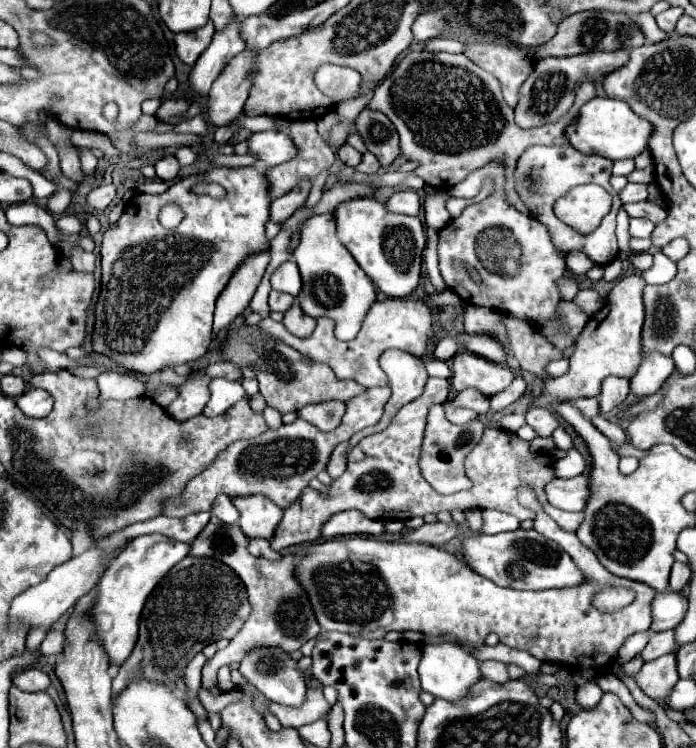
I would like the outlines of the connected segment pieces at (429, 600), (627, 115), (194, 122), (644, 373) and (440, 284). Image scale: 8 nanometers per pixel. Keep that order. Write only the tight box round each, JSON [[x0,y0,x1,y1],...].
[[296,512,656,668],[566,98,652,160],[174,116,210,136],[630,352,674,398],[423,228,448,292]]

